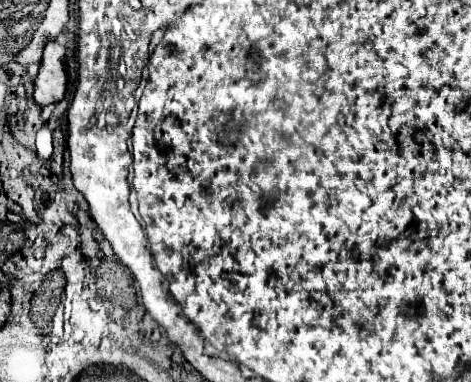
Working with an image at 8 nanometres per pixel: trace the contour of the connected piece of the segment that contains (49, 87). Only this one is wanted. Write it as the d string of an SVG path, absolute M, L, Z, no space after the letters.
M47 43L43 51L43 61L39 67L39 75L35 79L33 99L39 107L57 103L65 95L65 47L59 43Z

